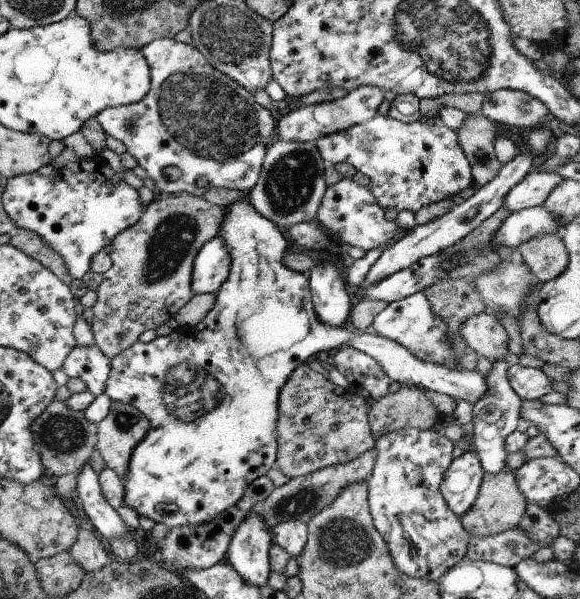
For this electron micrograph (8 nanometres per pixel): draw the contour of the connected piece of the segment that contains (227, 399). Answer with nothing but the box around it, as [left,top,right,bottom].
[104,197,487,528]

